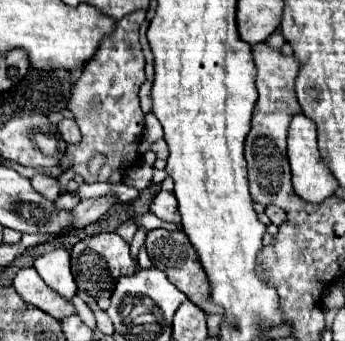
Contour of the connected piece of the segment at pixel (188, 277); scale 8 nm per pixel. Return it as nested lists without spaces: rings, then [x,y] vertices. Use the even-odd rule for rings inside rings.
[[[156,228],[150,230],[146,236],[146,252],[152,260],[152,266],[162,270],[166,274],[166,278],[170,278],[170,282],[174,286],[178,286],[178,290],[182,290],[190,302],[194,302],[200,310],[204,310],[206,314],[222,314],[224,310],[220,310],[220,306],[212,304],[210,300],[210,286],[208,286],[208,278],[198,262],[196,250],[192,248],[188,236],[182,230],[166,230],[166,228]]]

